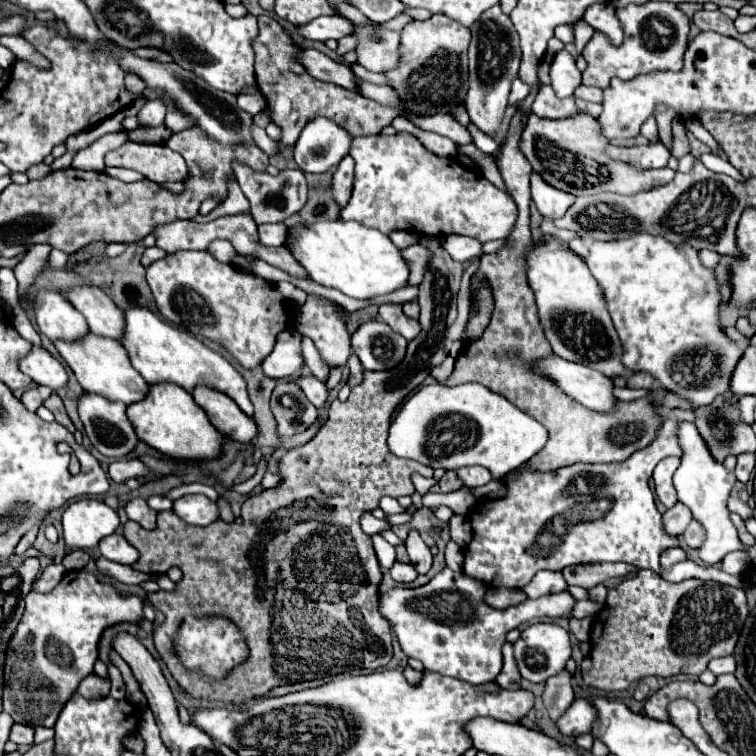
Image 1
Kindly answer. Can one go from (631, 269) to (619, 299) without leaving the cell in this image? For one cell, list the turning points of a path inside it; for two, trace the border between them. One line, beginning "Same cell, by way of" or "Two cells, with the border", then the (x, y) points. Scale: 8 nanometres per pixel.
Same cell, by way of (633, 283)

